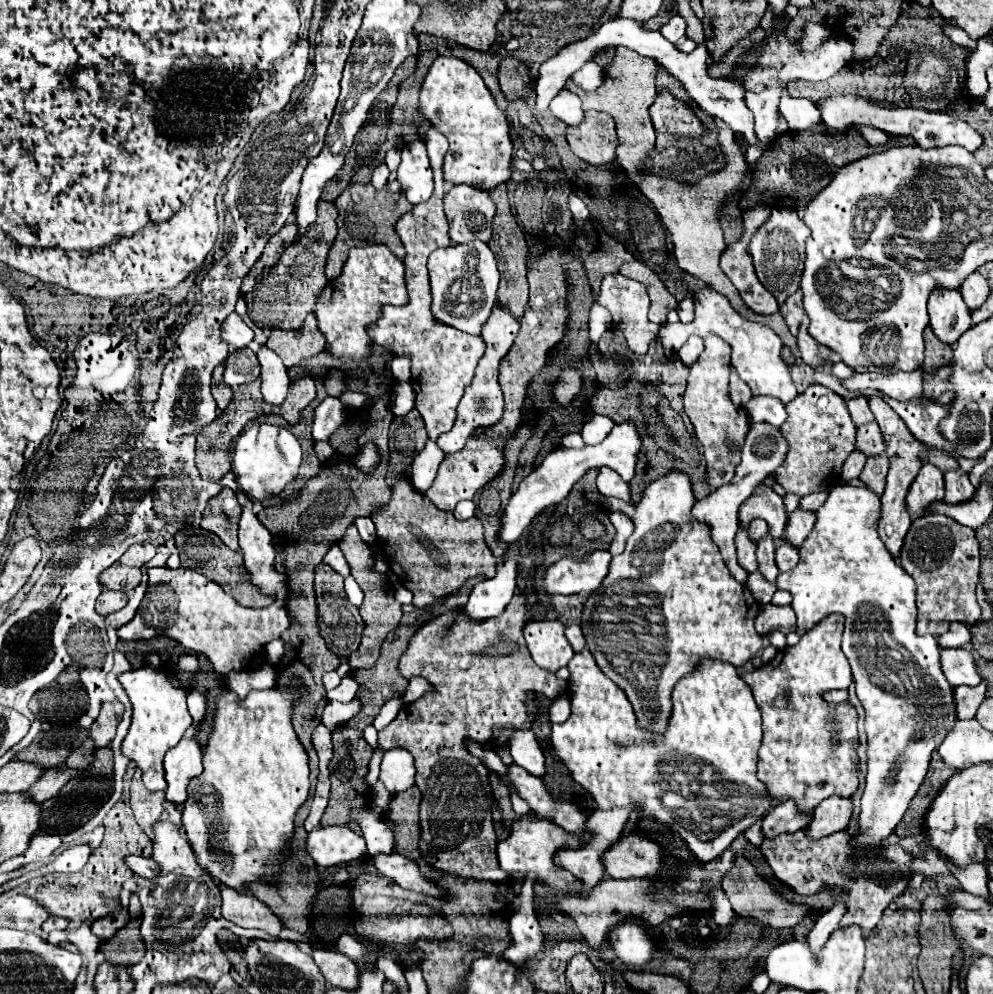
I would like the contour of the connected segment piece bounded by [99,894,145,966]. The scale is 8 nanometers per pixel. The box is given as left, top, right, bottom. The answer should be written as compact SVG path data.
M133 894L129 904L129 922L115 932L113 938L103 940L99 946L99 952L105 956L105 960L113 964L137 964L145 956L145 948L139 938L139 924L141 924L141 904L139 898Z

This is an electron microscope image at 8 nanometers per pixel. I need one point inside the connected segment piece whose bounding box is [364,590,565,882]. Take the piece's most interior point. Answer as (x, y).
(481, 670)

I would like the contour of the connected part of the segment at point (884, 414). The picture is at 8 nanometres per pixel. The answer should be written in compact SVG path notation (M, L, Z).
M869 396L869 408L871 408L871 412L873 412L873 416L875 416L875 420L877 420L879 428L881 428L881 434L883 434L883 440L885 440L885 454L889 458L889 474L886 477L885 492L880 496L881 518L878 522L877 531L879 538L885 542L887 550L895 558L899 558L905 534L907 534L907 530L911 526L911 516L907 514L903 502L905 502L905 494L907 494L911 482L915 480L917 472L921 470L923 464L931 462L931 458L933 458L933 464L939 466L943 472L957 470L957 462L955 462L953 456L949 456L949 454L945 454L941 450L931 450L931 448L923 446L921 442L917 442L913 438L913 434L907 430L905 422L883 402L881 396Z

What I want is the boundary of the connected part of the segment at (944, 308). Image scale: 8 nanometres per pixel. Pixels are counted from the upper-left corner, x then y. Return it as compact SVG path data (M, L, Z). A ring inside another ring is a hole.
M955 288L933 290L927 308L933 332L947 344L953 344L965 330L971 328L969 308L965 306L961 292Z

